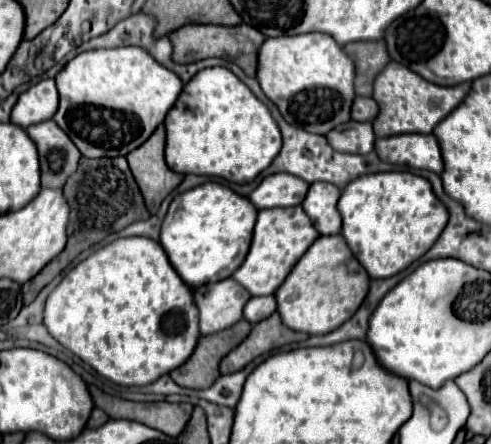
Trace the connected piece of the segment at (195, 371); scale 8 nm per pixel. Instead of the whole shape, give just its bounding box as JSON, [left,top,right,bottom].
[169,320,251,390]

